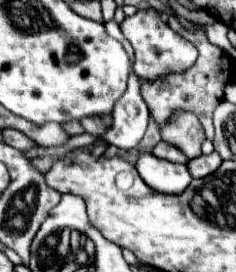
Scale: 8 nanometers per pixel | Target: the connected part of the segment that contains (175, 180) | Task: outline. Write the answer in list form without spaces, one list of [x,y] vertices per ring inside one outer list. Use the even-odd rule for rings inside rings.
[[[151,153],[141,155],[135,167],[141,179],[159,195],[181,195],[181,191],[185,191],[185,187],[193,181],[187,165],[157,159]]]

